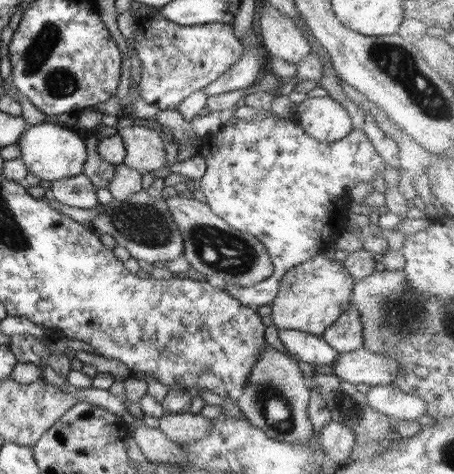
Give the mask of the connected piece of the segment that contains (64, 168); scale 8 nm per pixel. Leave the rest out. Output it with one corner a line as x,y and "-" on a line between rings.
43,121
41,124
27,125
17,143
21,150
20,159
25,163
28,172
41,180
55,182
83,173
87,150
85,136
78,130
58,122

